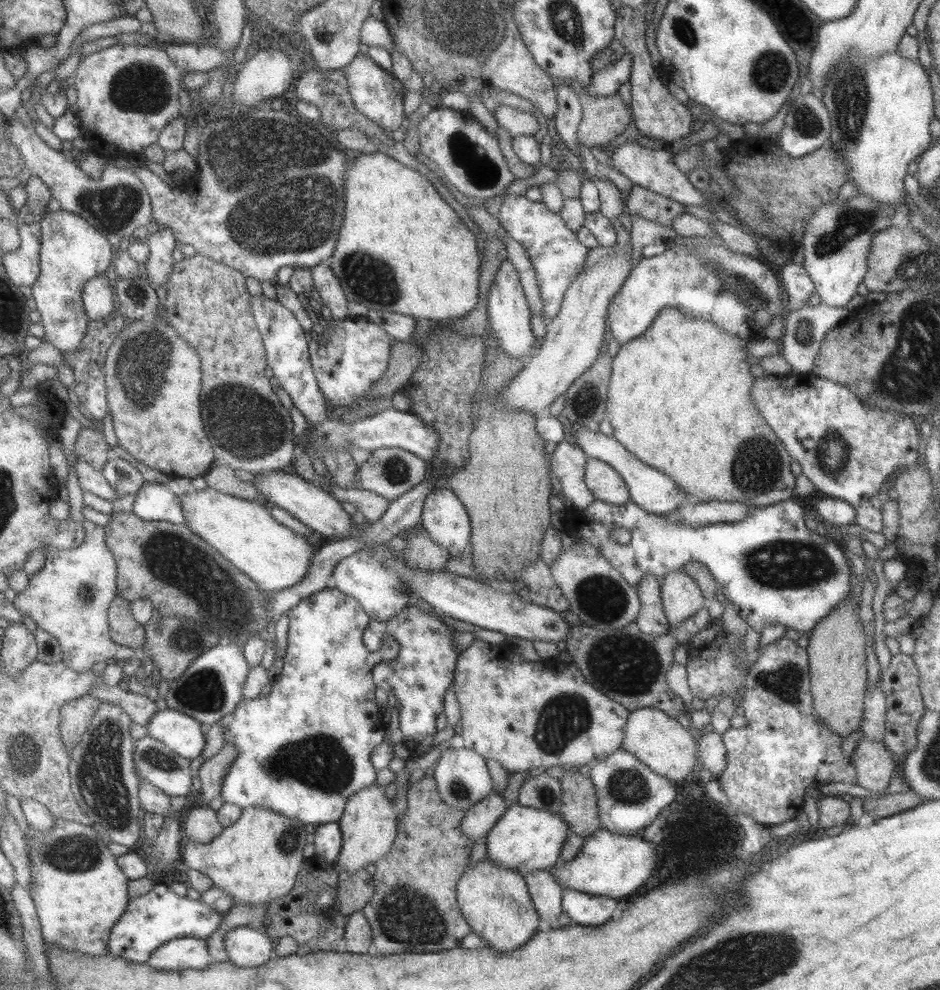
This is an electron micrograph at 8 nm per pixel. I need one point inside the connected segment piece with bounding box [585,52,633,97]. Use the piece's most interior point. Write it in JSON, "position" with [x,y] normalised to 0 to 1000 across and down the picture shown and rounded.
{"position":[643,83]}

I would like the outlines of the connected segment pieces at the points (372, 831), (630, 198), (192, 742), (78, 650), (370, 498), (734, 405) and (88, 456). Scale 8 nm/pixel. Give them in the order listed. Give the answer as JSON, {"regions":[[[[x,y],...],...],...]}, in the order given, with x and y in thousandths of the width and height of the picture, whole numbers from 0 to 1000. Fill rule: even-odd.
{"regions":[[[[398,791],[395,795],[377,801],[367,812],[364,823],[357,830],[361,833],[364,849],[356,873],[359,878],[376,884],[389,874],[398,873],[410,865],[421,845],[423,824],[419,812],[409,803],[409,796]]],[[[672,186],[664,201],[665,215],[699,224],[703,228],[714,229],[715,222],[728,214],[723,204],[712,202],[677,186]]],[[[177,715],[163,721],[154,736],[156,744],[173,751],[193,766],[206,767],[218,754],[218,742],[213,733],[205,724]]],[[[88,524],[89,543],[77,555],[56,555],[47,560],[47,570],[40,578],[30,582],[27,594],[17,598],[14,612],[24,621],[31,622],[39,635],[48,636],[61,646],[65,665],[71,675],[80,679],[96,679],[102,669],[126,669],[135,666],[140,656],[122,651],[116,642],[113,616],[123,600],[123,570],[112,549],[111,533]]],[[[352,488],[347,496],[356,505],[372,507],[380,516],[384,517],[391,529],[399,527],[411,516],[413,510],[411,503],[382,492],[368,494]]],[[[707,311],[701,315],[701,318],[696,321],[695,326],[690,327],[690,331],[684,337],[664,345],[660,348],[654,360],[651,360],[651,373],[644,409],[644,422],[649,426],[651,441],[667,457],[677,461],[682,467],[717,485],[719,491],[731,499],[732,506],[793,505],[793,503],[801,503],[801,501],[805,501],[810,497],[841,495],[845,491],[846,483],[844,483],[841,476],[839,476],[841,462],[838,460],[838,457],[835,457],[831,445],[822,438],[817,428],[810,422],[807,415],[802,412],[799,399],[797,399],[799,388],[801,388],[801,384],[803,383],[797,376],[799,368],[796,368],[791,363],[795,357],[788,351],[795,345],[801,345],[801,343],[812,343],[812,339],[811,341],[782,339],[781,337],[765,333],[765,330],[759,328],[756,325],[729,319],[720,312]]],[[[91,431],[85,433],[79,446],[79,457],[82,463],[88,464],[106,477],[118,461],[116,453],[107,435],[100,435]]]]}

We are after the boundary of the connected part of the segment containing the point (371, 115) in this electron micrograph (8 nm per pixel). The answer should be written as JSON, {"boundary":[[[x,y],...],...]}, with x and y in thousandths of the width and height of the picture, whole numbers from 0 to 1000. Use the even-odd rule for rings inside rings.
{"boundary":[[[380,55],[370,66],[363,68],[364,76],[368,81],[368,90],[371,92],[378,111],[389,117],[395,123],[399,122],[413,133],[424,128],[429,115],[429,83],[422,81],[415,72],[407,71],[389,56]]]}

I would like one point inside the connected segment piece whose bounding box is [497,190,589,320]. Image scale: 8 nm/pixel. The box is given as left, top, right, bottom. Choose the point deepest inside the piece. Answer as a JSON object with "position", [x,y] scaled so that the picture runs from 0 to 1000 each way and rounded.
{"position":[593,260]}

